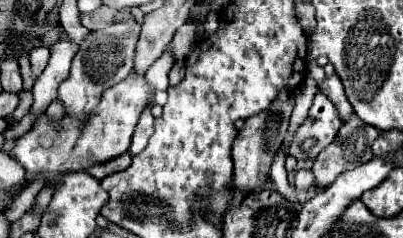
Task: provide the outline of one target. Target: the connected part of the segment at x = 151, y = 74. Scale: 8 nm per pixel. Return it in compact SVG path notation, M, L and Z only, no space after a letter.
M170 49L164 51L164 55L157 59L144 73L146 83L156 91L156 89L166 89L168 87L168 73L174 65L174 57L170 55Z

